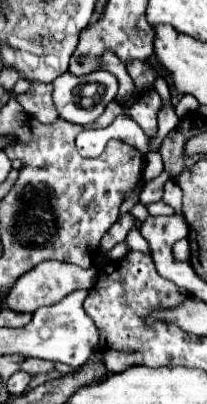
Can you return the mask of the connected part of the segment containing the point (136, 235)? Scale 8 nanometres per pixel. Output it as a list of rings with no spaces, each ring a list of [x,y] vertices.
[[[138,228],[130,230],[130,234],[126,236],[126,246],[128,246],[128,250],[140,250],[140,252],[148,252],[148,244],[142,240],[142,234],[138,232]]]

